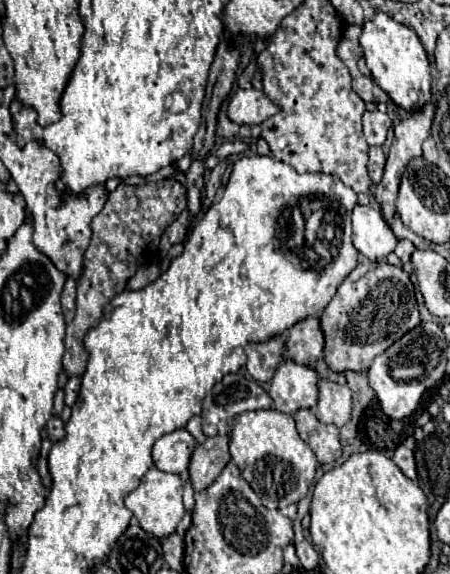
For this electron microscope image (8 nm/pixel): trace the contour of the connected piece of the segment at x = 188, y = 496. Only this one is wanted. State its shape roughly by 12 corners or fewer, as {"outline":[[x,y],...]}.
{"outline":[[189,479],[184,483],[183,502],[192,514],[195,506],[194,490]]}

